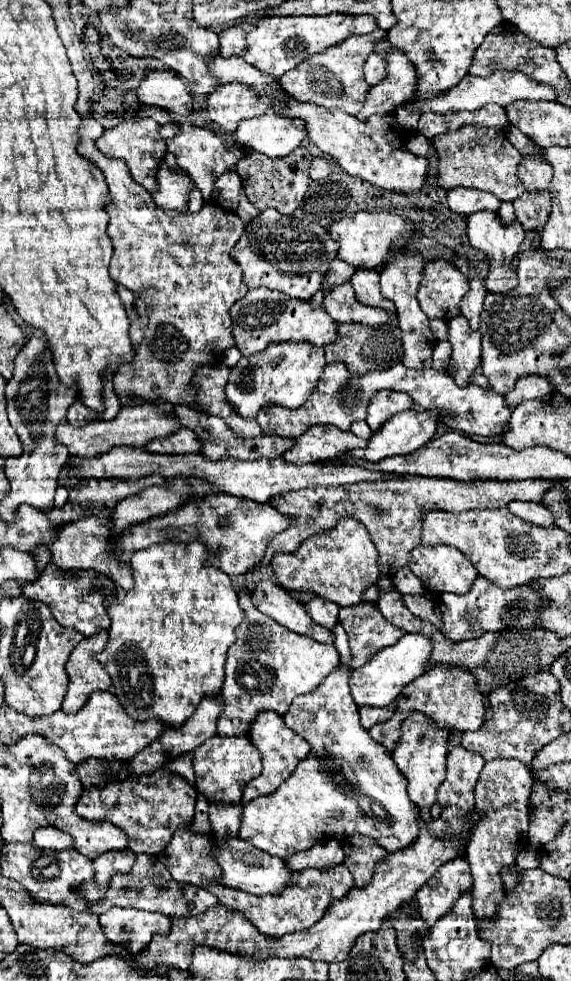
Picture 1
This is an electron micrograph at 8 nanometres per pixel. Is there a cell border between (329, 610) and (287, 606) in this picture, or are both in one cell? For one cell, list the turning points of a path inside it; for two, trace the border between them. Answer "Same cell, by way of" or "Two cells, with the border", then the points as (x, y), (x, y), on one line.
Two cells, with the border (301, 603), (305, 608), (306, 614), (309, 614), (310, 620), (314, 624), (322, 625), (325, 629), (333, 632)

